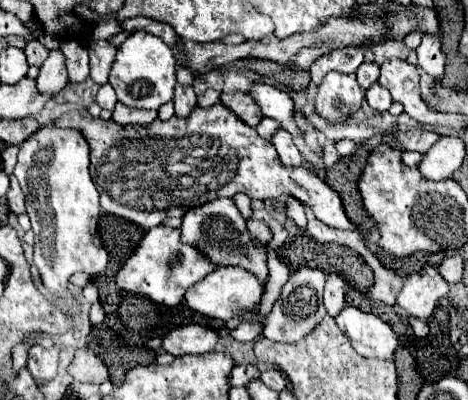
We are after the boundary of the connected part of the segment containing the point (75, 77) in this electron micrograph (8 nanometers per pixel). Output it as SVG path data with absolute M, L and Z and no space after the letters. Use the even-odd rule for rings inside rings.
M69 40L69 42L61 42L61 50L67 58L67 72L69 72L69 82L71 84L79 84L85 78L89 78L89 52L87 52L87 44L77 42L77 40Z

